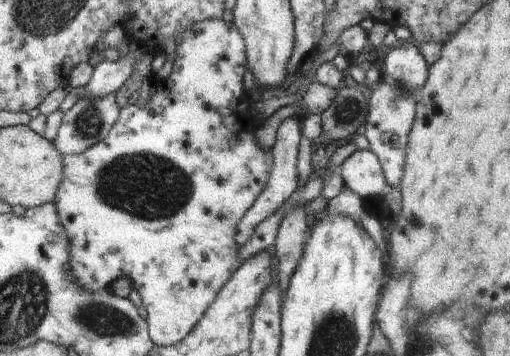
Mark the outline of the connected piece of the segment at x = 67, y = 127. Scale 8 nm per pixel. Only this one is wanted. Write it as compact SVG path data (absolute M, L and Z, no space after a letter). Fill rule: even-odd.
M115 93L106 94L106 96L92 96L92 94L82 96L70 110L63 114L62 124L53 144L61 155L80 154L108 136L112 125L118 120L119 112Z

